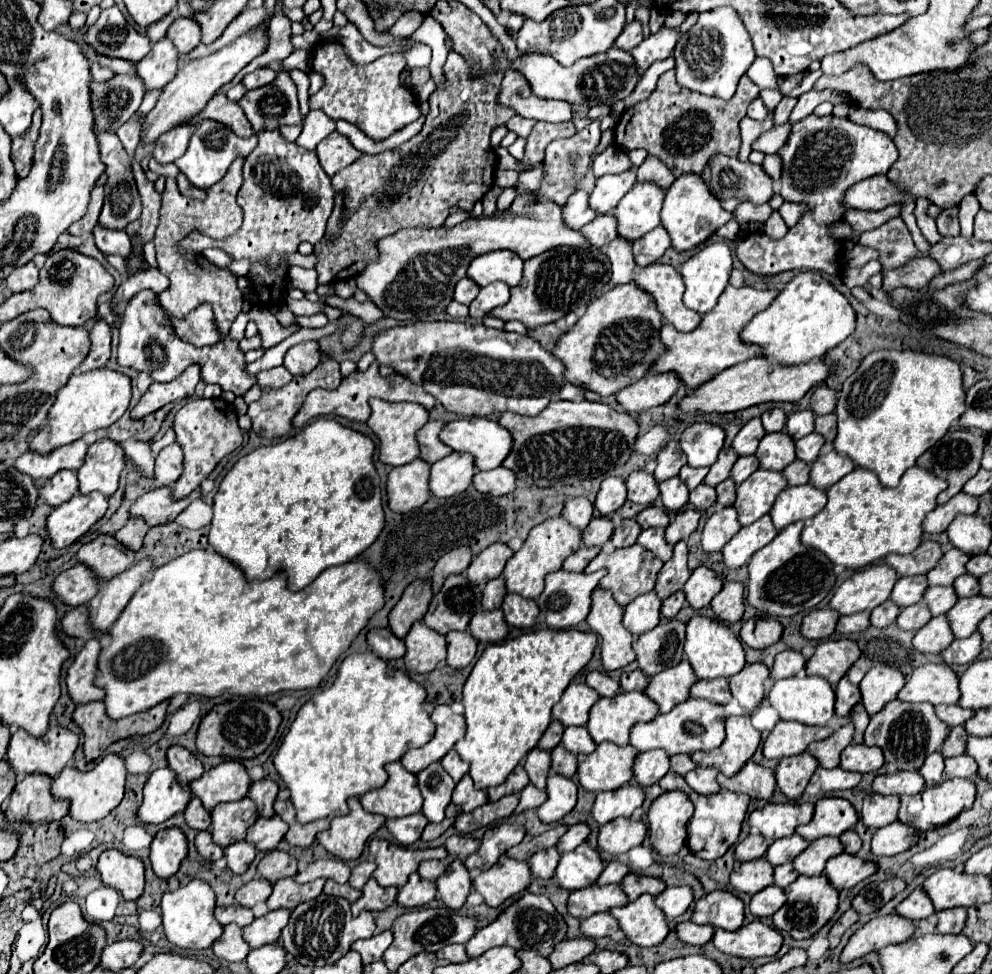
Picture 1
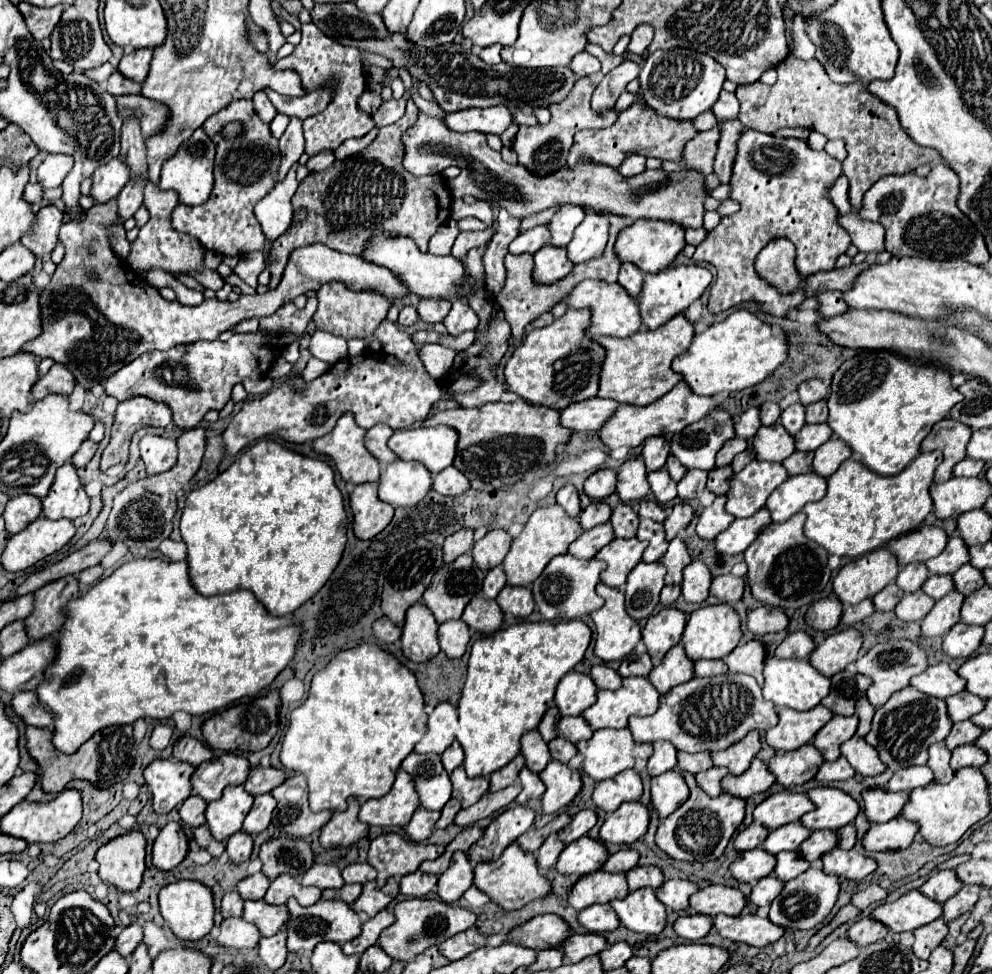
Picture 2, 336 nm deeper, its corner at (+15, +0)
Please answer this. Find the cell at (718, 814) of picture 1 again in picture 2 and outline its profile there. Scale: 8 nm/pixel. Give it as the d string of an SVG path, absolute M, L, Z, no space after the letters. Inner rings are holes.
M681 772L689 786L689 798L665 820L659 822L655 842L657 846L675 860L687 860L687 862L709 862L723 854L725 846L729 844L733 832L745 818L745 800L731 796L731 794L719 794L717 798L709 798L697 784L693 774Z

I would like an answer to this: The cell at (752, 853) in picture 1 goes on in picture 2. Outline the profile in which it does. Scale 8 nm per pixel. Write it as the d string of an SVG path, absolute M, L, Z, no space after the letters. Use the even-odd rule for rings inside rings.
M751 824L751 826L747 826L745 830L741 830L739 834L737 834L737 838L735 838L735 848L739 850L739 852L743 852L743 850L749 850L749 846L761 846L763 844L763 840L767 838L767 834L769 834L769 830L767 828L761 828L759 824Z

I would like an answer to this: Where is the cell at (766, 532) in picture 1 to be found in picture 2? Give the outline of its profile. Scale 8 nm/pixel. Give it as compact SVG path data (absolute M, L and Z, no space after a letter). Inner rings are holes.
M761 508L751 518L739 518L735 520L727 530L723 530L717 538L717 552L721 554L743 554L753 540L759 536L759 532L771 524L771 516L767 508Z

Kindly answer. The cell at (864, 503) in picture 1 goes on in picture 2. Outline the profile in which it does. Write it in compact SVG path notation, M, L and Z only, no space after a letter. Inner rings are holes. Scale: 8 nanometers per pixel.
M939 450L919 454L895 476L879 476L857 460L845 460L845 464L827 478L827 494L821 502L803 508L807 514L803 528L805 536L823 546L829 554L857 558L885 546L893 538L917 530L933 510L929 486L941 460L943 456Z

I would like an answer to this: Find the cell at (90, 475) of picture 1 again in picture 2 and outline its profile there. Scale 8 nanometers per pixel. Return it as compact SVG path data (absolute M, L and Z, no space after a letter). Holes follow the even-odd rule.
M65 464L57 470L55 482L45 496L43 502L43 516L51 520L69 518L75 520L77 516L85 516L89 512L89 496L85 486L77 474L73 464Z

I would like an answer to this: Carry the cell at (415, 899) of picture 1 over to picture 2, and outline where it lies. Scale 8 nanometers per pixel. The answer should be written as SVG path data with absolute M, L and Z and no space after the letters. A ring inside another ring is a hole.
M417 870L401 878L401 894L409 898L423 898L435 888L435 884L437 884L437 876Z

